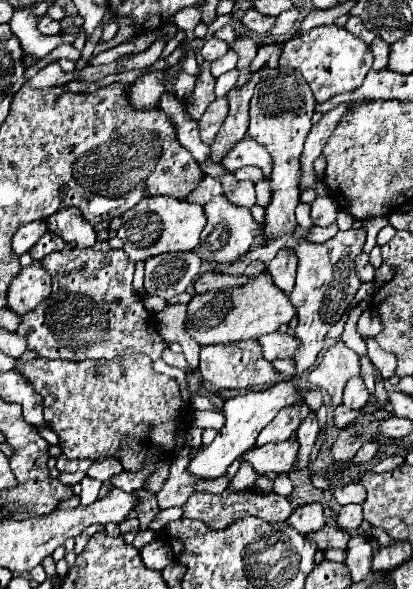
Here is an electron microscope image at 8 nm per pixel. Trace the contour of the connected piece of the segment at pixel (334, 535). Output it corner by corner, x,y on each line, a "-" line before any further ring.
323,526
323,530
317,530
315,534
307,534
307,538
311,538
311,542
315,542
319,550
329,550
329,548
341,548
343,550
343,546
347,546
351,536
339,528

